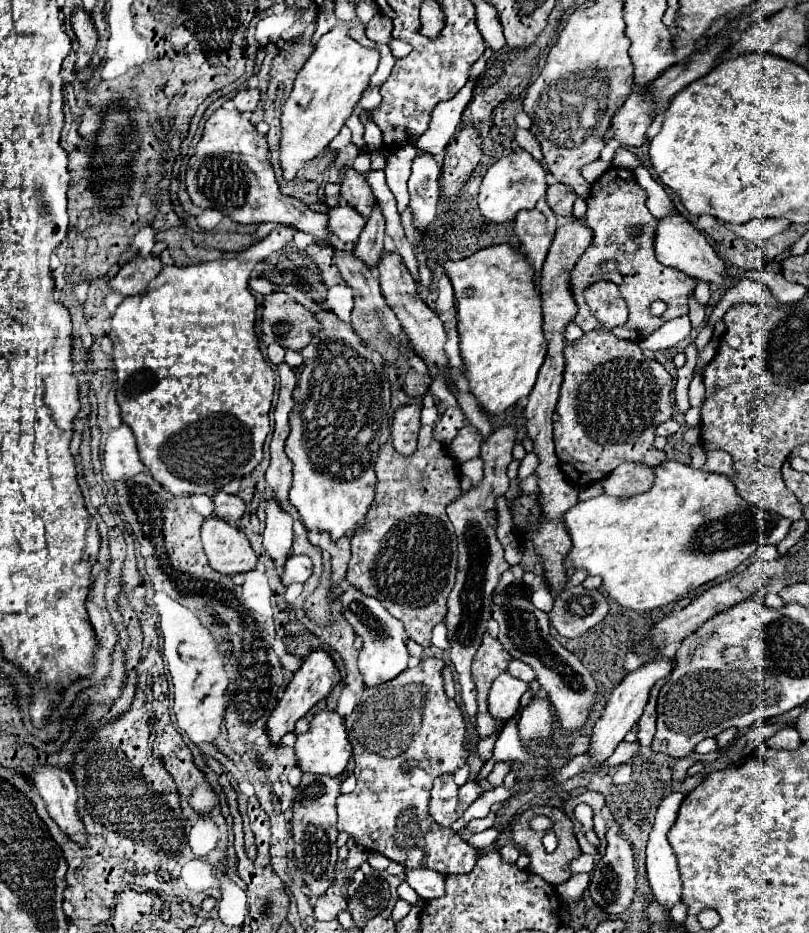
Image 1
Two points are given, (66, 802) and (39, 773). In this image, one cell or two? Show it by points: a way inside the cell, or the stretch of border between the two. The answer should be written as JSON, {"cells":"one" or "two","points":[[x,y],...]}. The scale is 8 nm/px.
{"cells":"one","points":[[55,786]]}

